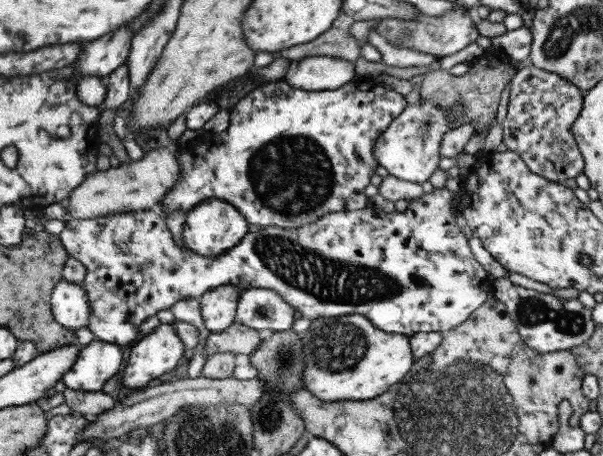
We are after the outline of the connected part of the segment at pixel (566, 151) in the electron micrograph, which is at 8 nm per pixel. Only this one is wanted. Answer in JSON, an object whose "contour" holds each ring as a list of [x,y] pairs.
{"contour":[[[531,64],[517,70],[511,81],[508,115],[501,124],[504,145],[515,151],[532,173],[558,183],[575,179],[585,165],[571,127],[580,117],[586,91]]]}

